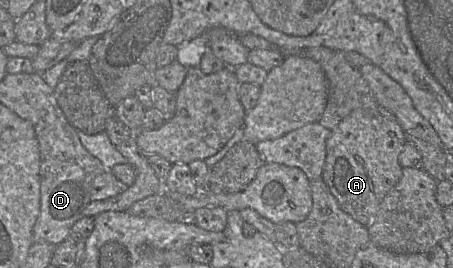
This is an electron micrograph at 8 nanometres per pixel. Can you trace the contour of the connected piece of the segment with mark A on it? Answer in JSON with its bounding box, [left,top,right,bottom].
[322,109,405,224]

